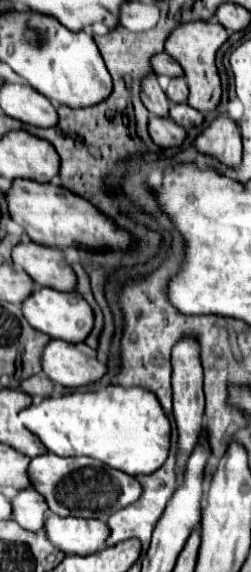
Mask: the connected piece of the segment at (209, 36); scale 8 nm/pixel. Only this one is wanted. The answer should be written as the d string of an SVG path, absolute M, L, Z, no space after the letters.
M183 22L179 24L165 40L165 52L175 58L181 68L185 70L187 86L189 86L189 98L187 104L199 112L211 112L217 108L219 98L221 98L221 82L219 82L219 72L215 66L215 54L219 46L227 40L227 30L221 28L221 24L215 22Z

